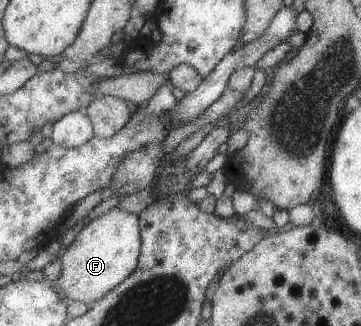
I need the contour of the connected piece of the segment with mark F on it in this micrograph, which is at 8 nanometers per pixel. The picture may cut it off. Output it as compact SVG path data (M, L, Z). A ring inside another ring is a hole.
M111 208L94 218L77 234L61 257L61 273L57 282L64 295L73 302L83 302L91 308L122 284L138 268L142 254L142 228L139 216Z

